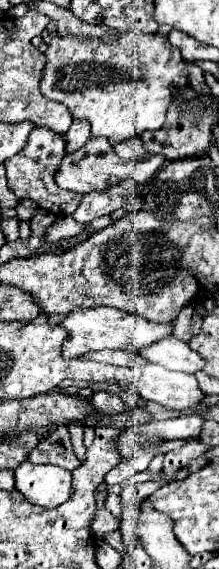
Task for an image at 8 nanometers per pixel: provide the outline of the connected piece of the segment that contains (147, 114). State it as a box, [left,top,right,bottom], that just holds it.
[40,30,186,144]

